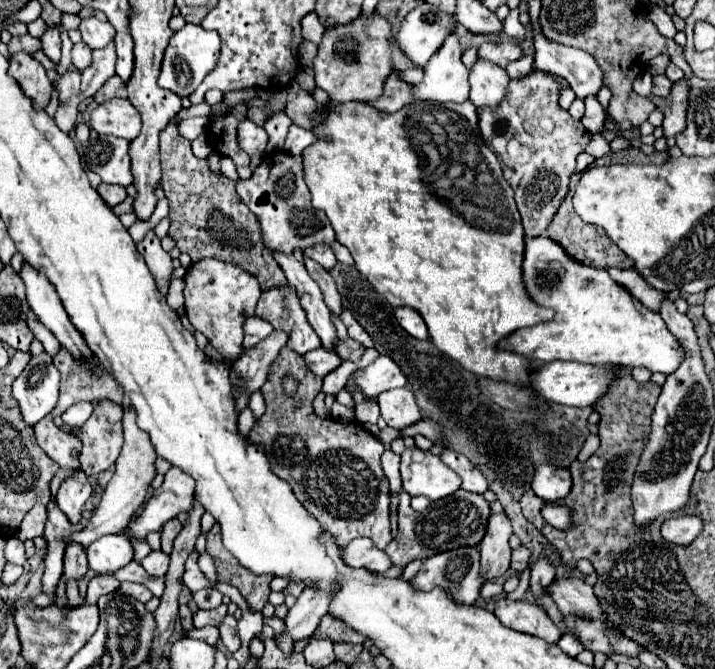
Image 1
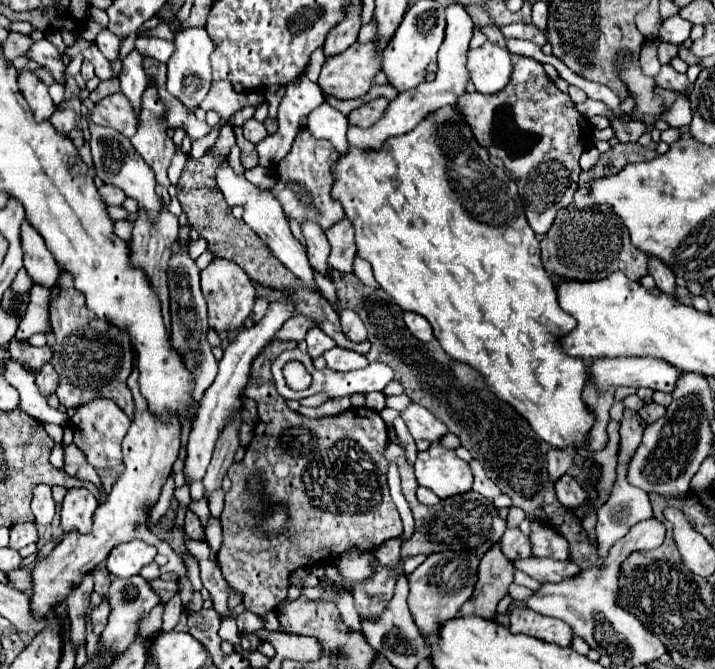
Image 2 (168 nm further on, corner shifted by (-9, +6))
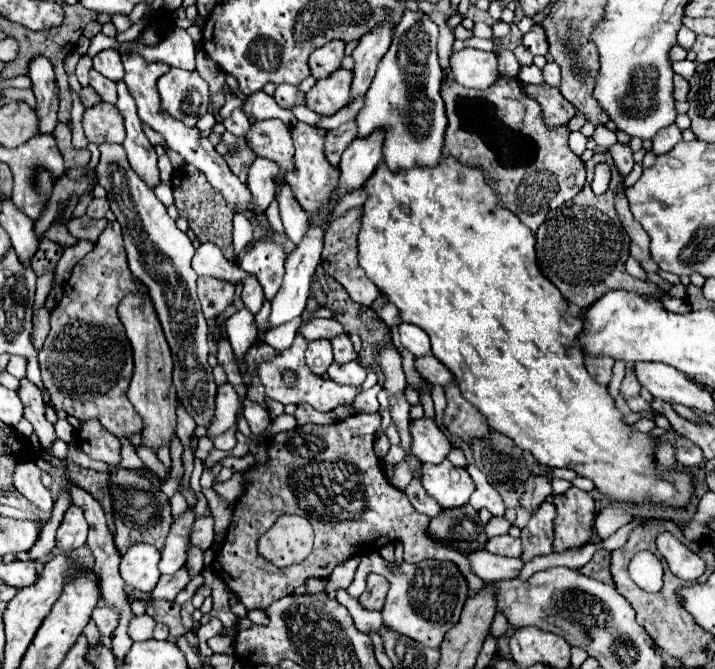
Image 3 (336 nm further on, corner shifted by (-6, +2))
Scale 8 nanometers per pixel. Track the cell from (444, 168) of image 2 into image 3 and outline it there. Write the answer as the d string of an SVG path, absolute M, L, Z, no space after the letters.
M452 156L442 158L436 166L414 166L410 170L402 170L402 172L392 172L384 162L380 162L378 168L374 170L374 174L366 180L366 184L362 188L366 190L368 200L362 206L364 214L360 220L360 234L358 234L360 266L364 268L366 276L378 286L378 290L382 294L386 294L392 304L396 304L396 308L400 310L402 322L410 322L410 324L416 324L422 330L426 330L426 334L430 336L430 342L432 342L432 354L454 372L454 378L458 382L462 396L488 418L490 426L494 426L498 432L510 436L520 448L532 452L540 464L546 464L552 468L572 468L580 476L590 478L602 494L608 494L610 498L614 498L618 502L684 506L690 500L692 490L694 490L692 478L680 470L666 472L664 468L658 468L658 464L654 464L656 438L650 438L648 434L636 432L632 426L626 426L622 422L622 414L614 406L612 396L608 394L608 388L602 388L602 384L594 382L594 378L586 372L582 348L576 342L576 338L582 330L582 322L572 314L568 316L566 300L562 300L562 294L554 288L554 284L550 284L550 280L546 280L542 276L538 262L536 262L534 234L510 210L506 210L504 206L498 204L498 194L494 192L494 188L490 186L490 182L486 180L486 176L480 168L466 166L458 160L454 160Z

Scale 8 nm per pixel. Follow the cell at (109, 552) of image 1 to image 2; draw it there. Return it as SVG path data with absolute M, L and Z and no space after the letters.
M131 540L127 544L119 544L111 550L105 566L107 570L117 578L129 578L137 576L139 570L153 562L157 554L157 548L143 542L143 540Z

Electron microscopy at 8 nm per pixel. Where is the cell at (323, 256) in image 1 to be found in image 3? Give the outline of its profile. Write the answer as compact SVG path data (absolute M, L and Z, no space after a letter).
M352 208L348 210L344 216L340 216L338 220L334 220L328 228L328 232L324 234L324 250L322 250L322 268L334 278L338 280L346 292L350 294L350 298L358 304L370 306L372 300L378 296L378 288L366 278L364 270L358 264L358 250L356 250L356 236L358 236L358 228L360 228L360 216L362 216L362 208Z

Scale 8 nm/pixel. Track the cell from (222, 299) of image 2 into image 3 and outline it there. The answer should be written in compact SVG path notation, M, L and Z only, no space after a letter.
M200 276L198 278L198 298L202 302L202 312L206 318L218 318L234 302L236 284Z

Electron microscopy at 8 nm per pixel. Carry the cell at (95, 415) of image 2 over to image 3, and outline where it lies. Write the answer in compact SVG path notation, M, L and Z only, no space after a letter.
M98 420L80 422L78 446L92 460L102 460L106 464L120 462L120 448L122 448L120 440L106 428L102 428Z

